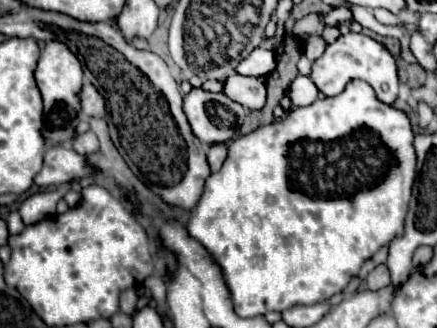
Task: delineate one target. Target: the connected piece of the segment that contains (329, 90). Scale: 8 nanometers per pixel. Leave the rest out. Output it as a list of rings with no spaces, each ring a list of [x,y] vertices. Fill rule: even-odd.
[[[345,32],[345,34],[339,36],[337,42],[327,46],[327,50],[325,50],[325,54],[321,58],[317,58],[313,62],[311,80],[315,82],[315,86],[325,96],[337,96],[339,92],[345,90],[347,82],[353,80],[353,78],[365,80],[375,90],[377,100],[381,100],[383,104],[393,104],[395,102],[399,80],[397,80],[397,68],[395,68],[393,56],[385,50],[385,46],[381,46],[379,42],[375,42],[369,36]]]

